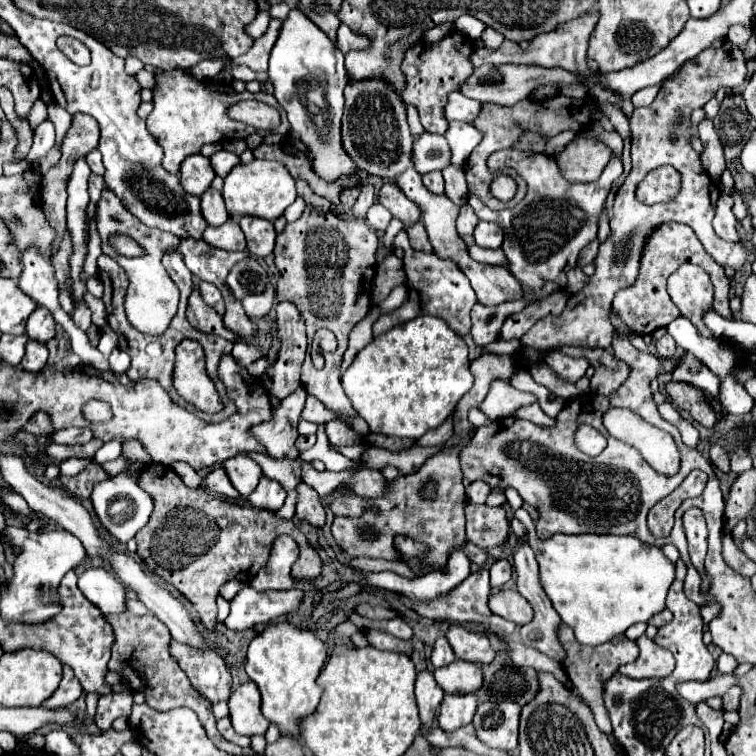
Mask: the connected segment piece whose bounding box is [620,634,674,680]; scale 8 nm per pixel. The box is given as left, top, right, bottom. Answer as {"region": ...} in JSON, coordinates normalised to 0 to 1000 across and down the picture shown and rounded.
{"region":[[[854,839],[844,844],[847,870],[839,878],[823,881],[820,892],[828,892],[831,897],[881,897],[892,886],[892,868],[886,860],[870,854],[862,844]]]}

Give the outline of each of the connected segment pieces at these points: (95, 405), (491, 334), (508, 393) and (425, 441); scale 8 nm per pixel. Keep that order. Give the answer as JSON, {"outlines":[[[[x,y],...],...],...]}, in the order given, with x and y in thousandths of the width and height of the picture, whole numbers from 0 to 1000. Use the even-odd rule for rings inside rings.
{"outlines":[[[[119,529],[111,537],[111,553],[119,558],[143,558],[148,550],[148,542],[143,537],[143,532],[135,529]]],[[[698,386],[688,397],[659,402],[657,405],[630,402],[624,407],[624,447],[627,447],[627,452],[632,458],[640,458],[640,455],[659,450],[667,423],[675,415],[693,410],[697,402],[701,402],[698,396],[701,392],[704,392],[704,386]]],[[[656,503],[638,532],[638,545],[643,545],[651,556],[664,556],[669,550],[680,550],[690,537],[701,537],[709,532],[709,524],[701,519],[688,519],[669,505]]],[[[590,556],[585,563],[579,563],[577,569],[569,569],[569,574],[561,574],[558,579],[550,582],[550,590],[582,590],[590,582],[598,579],[598,556]]]]}

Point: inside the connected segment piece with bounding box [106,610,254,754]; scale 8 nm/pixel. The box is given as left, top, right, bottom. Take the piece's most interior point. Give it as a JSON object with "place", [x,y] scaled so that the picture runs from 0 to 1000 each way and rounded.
{"place":[188,860]}

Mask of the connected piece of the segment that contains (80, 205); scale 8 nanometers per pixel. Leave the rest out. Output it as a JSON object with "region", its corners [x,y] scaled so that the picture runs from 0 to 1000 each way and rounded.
{"region":[[[111,209],[101,212],[98,225],[90,235],[90,302],[95,307],[95,317],[98,317],[98,336],[93,341],[93,352],[95,352],[95,370],[98,378],[108,378],[106,373],[106,360],[111,352],[111,341],[114,341],[114,272],[119,267],[116,262],[116,235],[119,235],[119,222],[114,220]]]}

